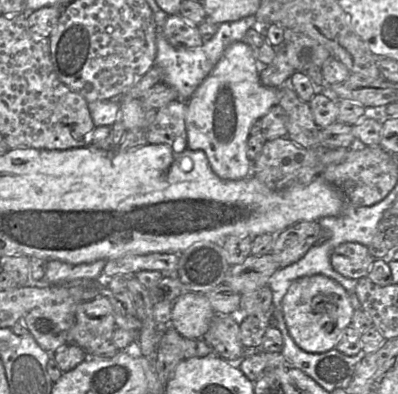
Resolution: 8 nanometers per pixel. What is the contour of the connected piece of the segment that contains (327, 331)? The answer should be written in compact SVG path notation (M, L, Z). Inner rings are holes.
M324 275L302 277L288 288L281 302L288 332L294 342L308 353L334 349L345 328L351 325L355 309L340 283Z

